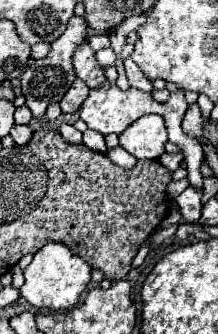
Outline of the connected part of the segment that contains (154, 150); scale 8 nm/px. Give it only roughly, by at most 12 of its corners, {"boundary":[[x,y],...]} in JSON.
{"boundary":[[147,114],[119,134],[119,146],[137,160],[165,152],[167,128]]}

